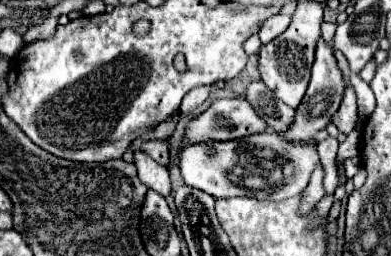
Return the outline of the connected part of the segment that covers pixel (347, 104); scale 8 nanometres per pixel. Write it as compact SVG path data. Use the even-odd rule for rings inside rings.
M347 83L345 89L345 97L343 103L339 107L339 111L333 115L333 125L341 131L341 133L351 133L357 125L357 103L355 103L355 91L351 89L351 85Z

